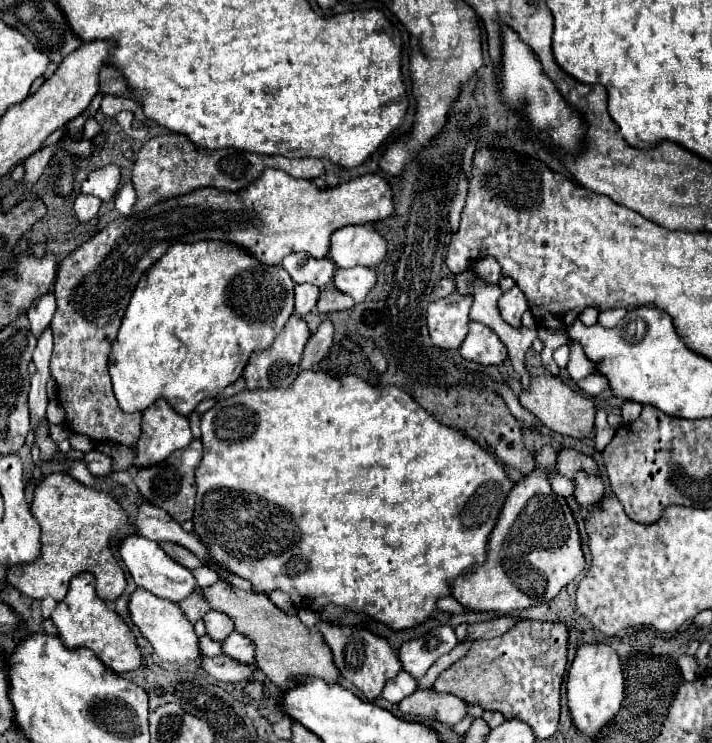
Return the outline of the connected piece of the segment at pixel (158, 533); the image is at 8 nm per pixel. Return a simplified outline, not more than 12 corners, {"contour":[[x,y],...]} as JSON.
{"contour":[[141,502],[135,530],[155,542],[171,540],[195,552],[211,554],[199,536],[185,532],[167,512]]}

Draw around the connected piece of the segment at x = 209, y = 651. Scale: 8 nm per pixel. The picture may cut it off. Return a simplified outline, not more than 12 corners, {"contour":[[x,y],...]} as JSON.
{"contour":[[209,636],[199,638],[205,656],[219,656],[219,642]]}

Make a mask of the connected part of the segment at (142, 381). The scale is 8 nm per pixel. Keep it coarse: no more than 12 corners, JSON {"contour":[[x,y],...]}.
{"contour":[[175,244],[109,356],[123,412],[189,416],[293,314],[293,280]]}

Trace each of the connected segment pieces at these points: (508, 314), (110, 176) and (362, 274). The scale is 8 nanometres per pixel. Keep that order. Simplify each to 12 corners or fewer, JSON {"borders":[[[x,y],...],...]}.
{"borders":[[[517,286],[497,306],[507,324],[521,326],[527,298]],[[119,166],[93,170],[81,184],[83,194],[109,202],[119,188]],[[335,268],[333,286],[361,302],[375,284],[371,268]]]}

